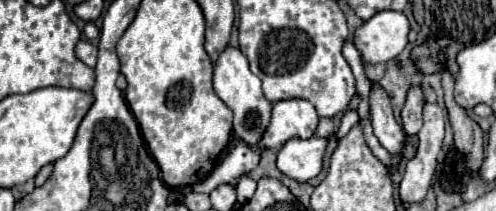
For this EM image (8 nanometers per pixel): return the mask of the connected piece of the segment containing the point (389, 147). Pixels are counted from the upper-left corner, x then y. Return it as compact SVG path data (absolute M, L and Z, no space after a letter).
M377 87L371 91L369 95L369 105L371 105L371 125L373 125L373 133L379 139L381 147L391 155L391 157L401 157L403 151L403 129L399 127L399 123L393 117L391 111L391 103L387 93Z

